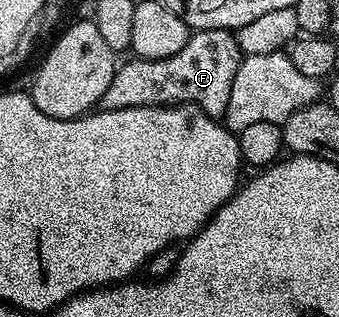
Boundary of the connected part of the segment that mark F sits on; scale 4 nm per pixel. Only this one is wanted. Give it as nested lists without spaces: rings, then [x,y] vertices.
[[[206,29],[192,31],[186,45],[174,53],[174,57],[165,59],[129,58],[129,63],[121,62],[110,81],[110,89],[101,97],[99,106],[105,111],[117,111],[127,107],[183,107],[191,105],[213,117],[223,116],[230,101],[231,86],[238,73],[242,52],[237,36],[226,29]]]

